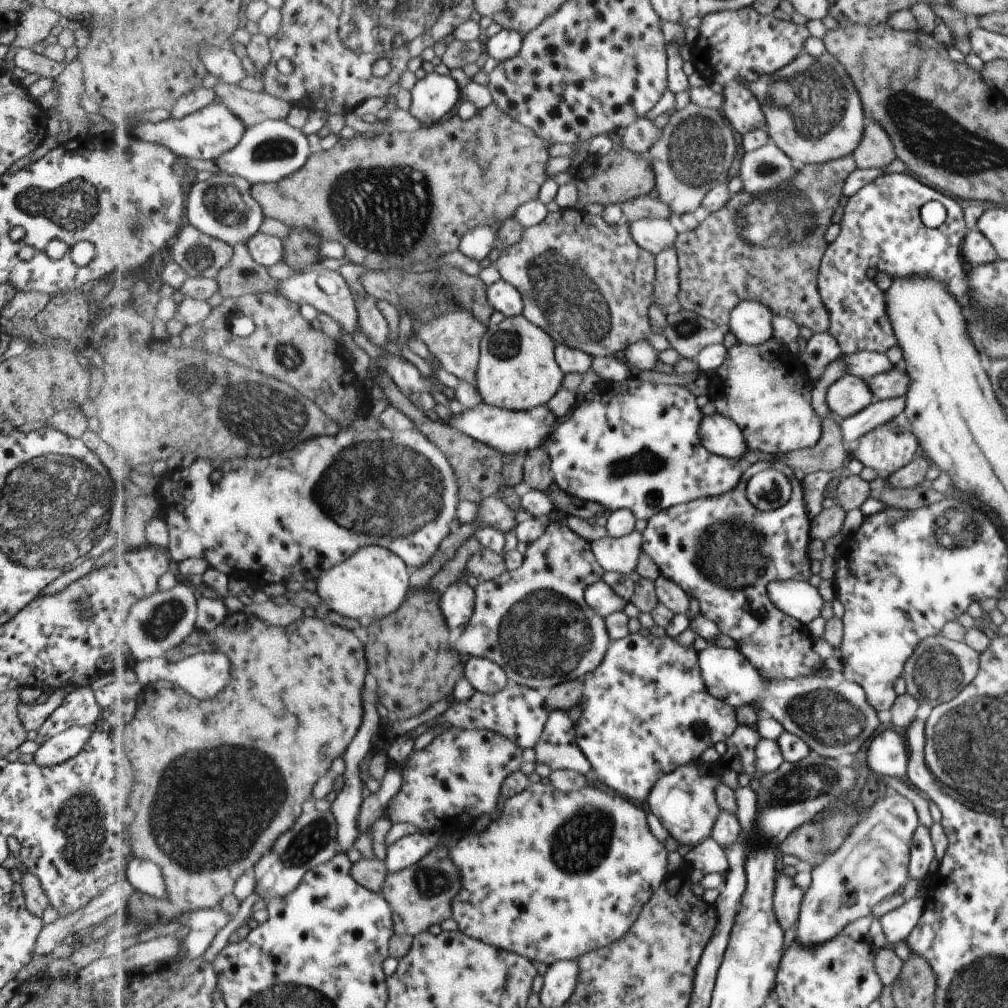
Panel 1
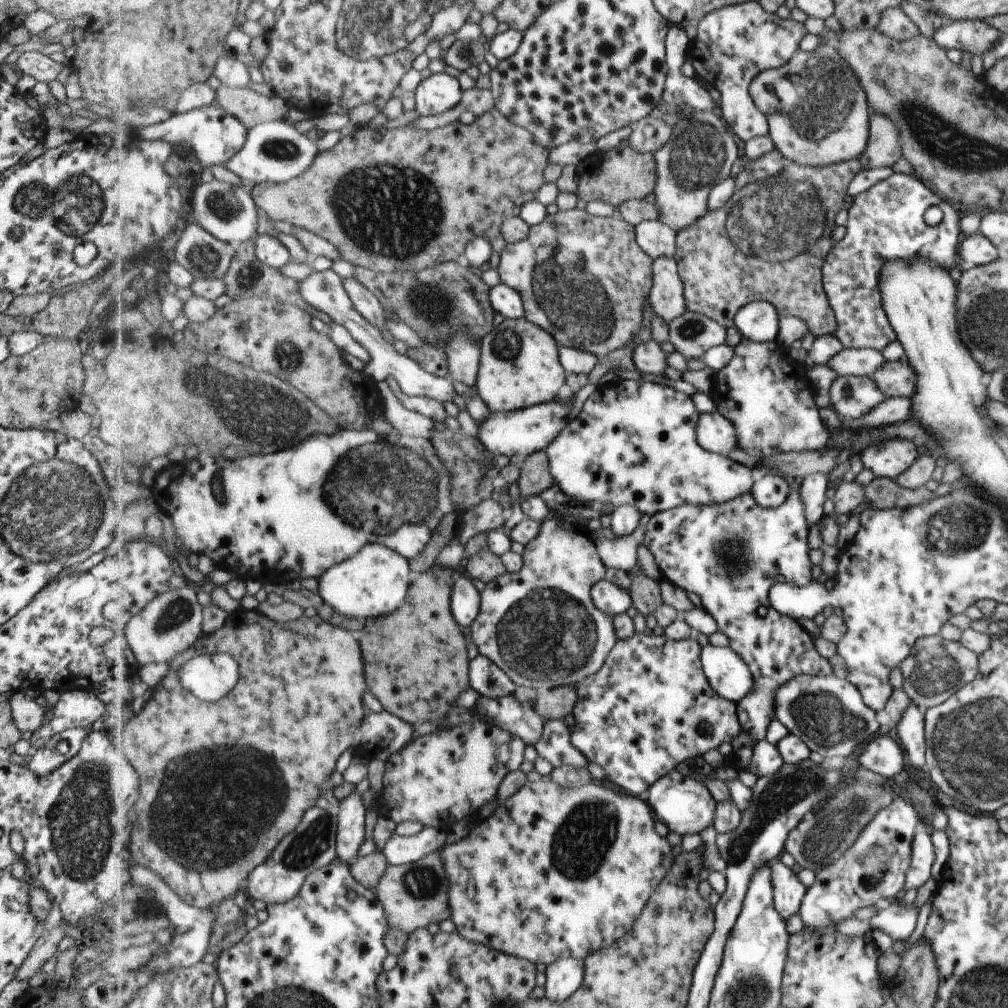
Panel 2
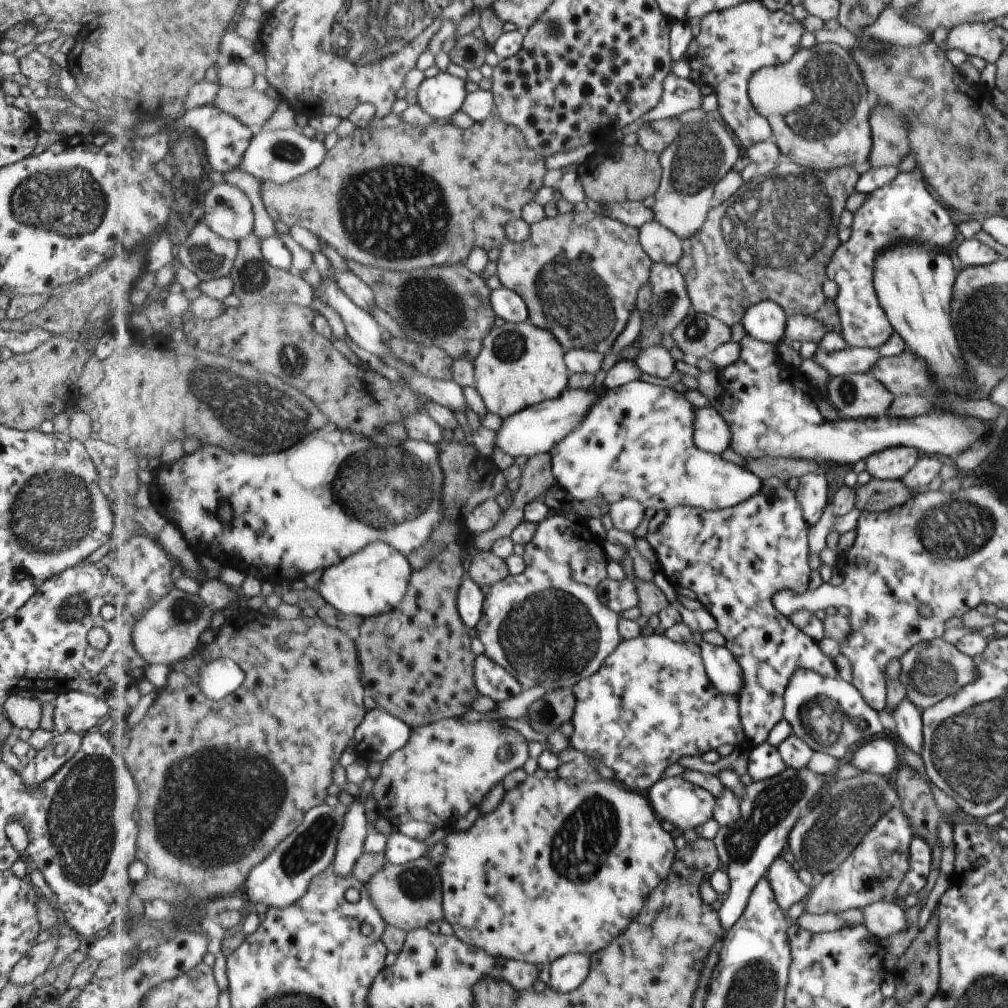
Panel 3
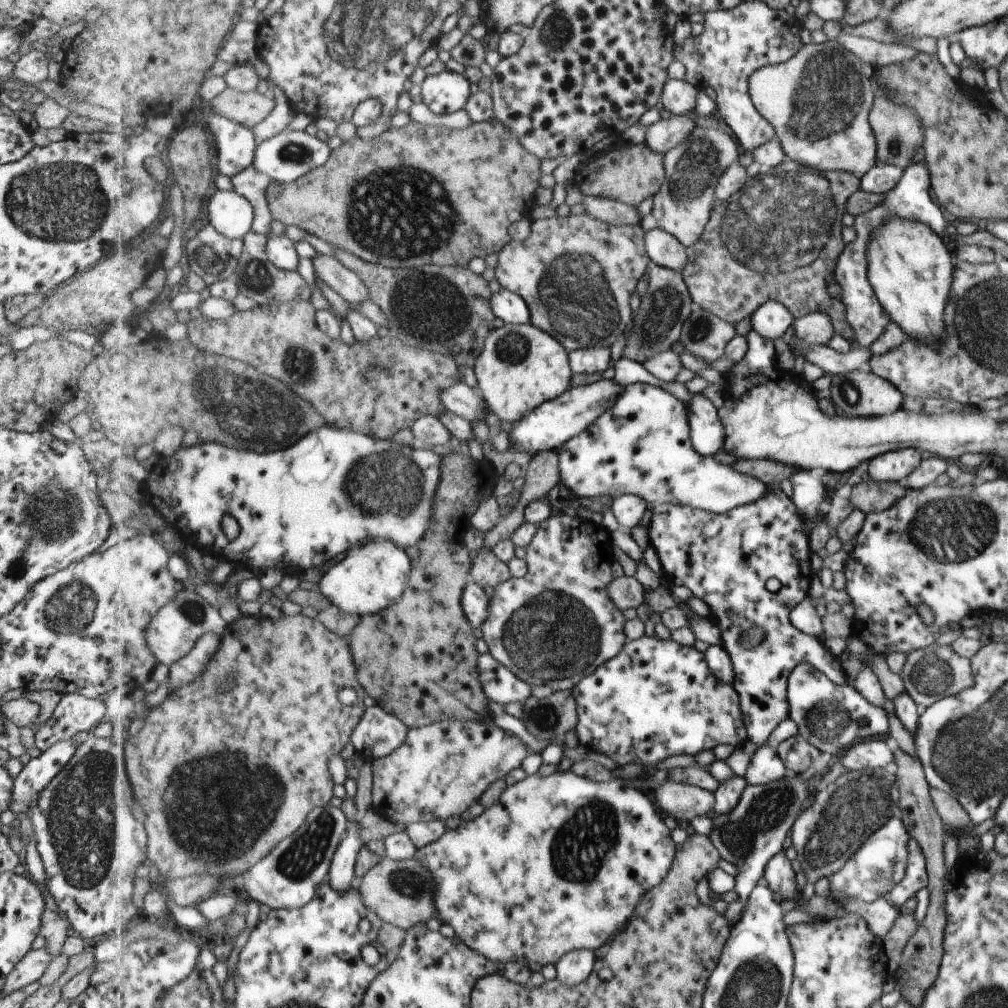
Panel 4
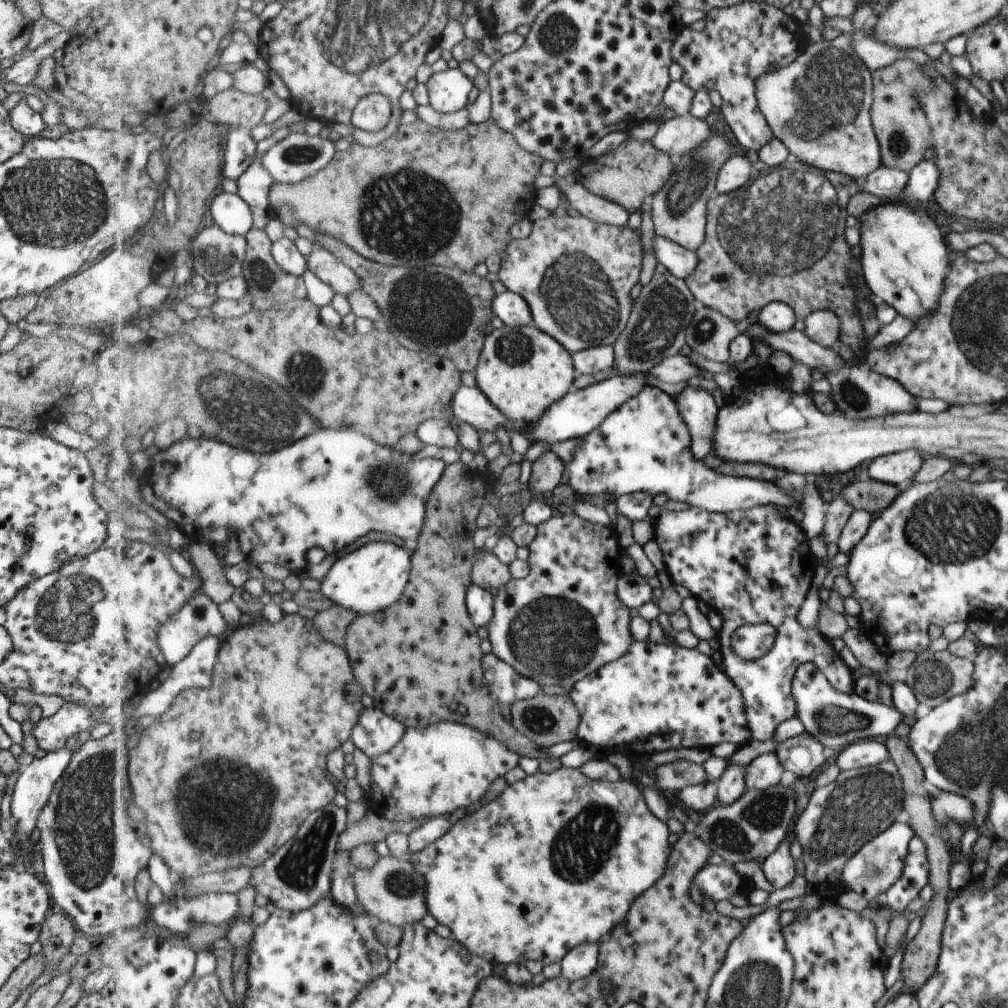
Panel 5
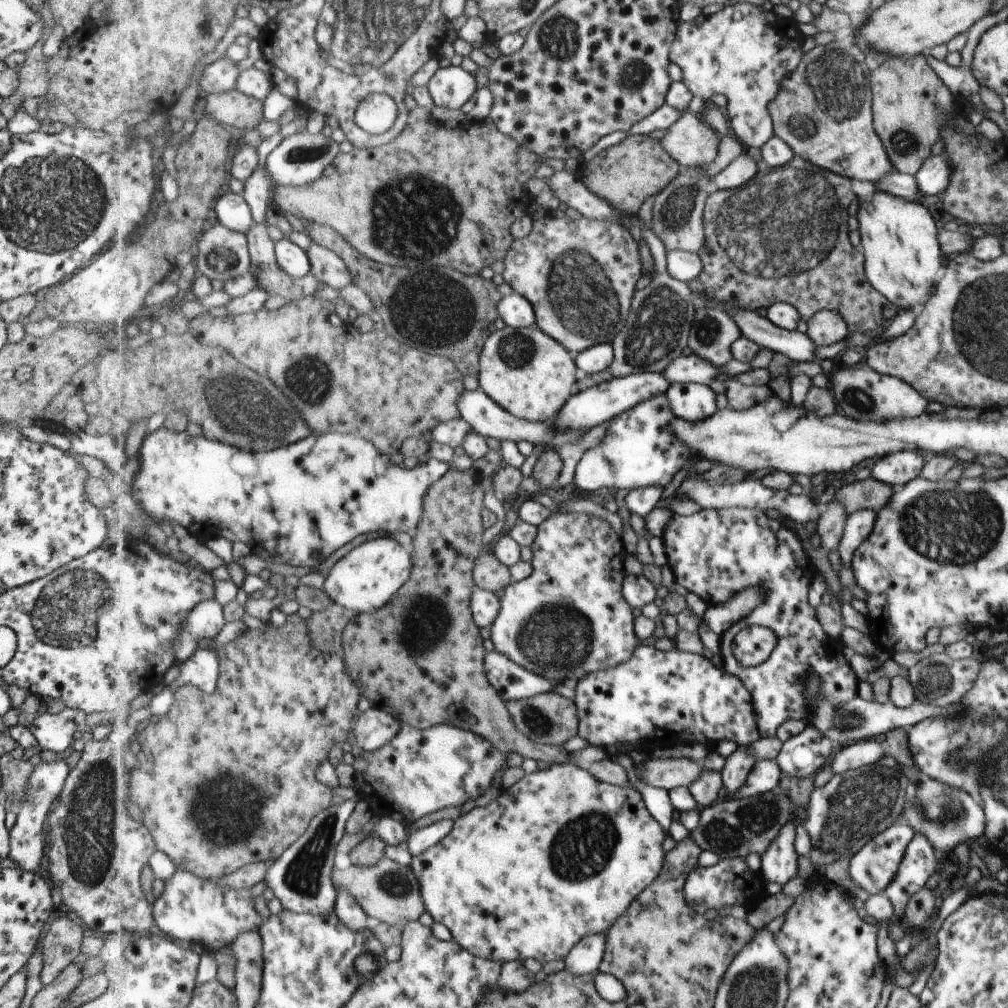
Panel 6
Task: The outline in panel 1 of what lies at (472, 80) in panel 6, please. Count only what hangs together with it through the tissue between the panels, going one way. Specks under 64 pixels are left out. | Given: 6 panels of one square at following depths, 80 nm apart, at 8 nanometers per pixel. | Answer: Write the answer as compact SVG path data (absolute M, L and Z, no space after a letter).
M431 73L418 80L410 91L409 113L424 126L433 126L453 112L463 89L451 76Z

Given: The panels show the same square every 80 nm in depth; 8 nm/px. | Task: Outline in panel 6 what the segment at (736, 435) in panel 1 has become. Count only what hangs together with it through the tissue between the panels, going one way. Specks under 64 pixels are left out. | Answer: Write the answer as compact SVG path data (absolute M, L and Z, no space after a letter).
M673 383L666 392L677 418L689 422L713 416L718 410L718 394L699 383Z

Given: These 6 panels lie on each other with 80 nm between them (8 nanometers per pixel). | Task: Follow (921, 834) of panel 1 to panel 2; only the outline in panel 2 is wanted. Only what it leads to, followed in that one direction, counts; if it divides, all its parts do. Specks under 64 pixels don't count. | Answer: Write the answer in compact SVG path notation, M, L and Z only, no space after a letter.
M918 823L914 832L910 851L910 868L906 874L906 884L903 890L917 890L929 878L929 868L933 862L933 847L925 825Z

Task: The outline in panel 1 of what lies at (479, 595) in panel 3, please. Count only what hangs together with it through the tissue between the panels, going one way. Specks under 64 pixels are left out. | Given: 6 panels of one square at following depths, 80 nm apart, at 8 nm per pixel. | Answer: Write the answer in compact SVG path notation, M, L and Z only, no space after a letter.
M455 582L441 594L439 606L447 620L447 626L453 634L457 634L461 626L465 628L471 622L476 610L476 592L467 582Z

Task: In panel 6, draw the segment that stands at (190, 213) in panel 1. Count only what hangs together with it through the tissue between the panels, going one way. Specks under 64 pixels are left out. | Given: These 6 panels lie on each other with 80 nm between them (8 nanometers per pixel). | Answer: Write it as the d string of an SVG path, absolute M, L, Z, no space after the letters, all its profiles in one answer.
M231 191L223 194L214 205L220 224L231 230L247 234L254 226L255 218L251 216L251 207L243 194Z

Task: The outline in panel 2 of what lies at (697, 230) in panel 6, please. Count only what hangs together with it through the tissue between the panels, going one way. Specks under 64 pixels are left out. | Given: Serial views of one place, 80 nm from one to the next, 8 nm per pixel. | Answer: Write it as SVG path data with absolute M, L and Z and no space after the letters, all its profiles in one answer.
M694 111L689 116L673 125L670 142L655 152L658 165L658 184L656 185L656 204L661 210L660 220L665 221L671 228L684 231L694 227L700 219L709 212L710 195L715 186L731 176L731 168L739 164L739 136L731 124L724 121L723 116L717 116L711 111Z

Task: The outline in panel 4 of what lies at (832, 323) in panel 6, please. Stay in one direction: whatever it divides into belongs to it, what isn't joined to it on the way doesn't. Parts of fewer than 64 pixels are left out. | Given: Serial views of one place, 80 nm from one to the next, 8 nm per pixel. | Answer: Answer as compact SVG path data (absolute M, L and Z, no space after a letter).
M813 312L792 321L793 337L805 344L827 345L834 331L829 318L823 313Z

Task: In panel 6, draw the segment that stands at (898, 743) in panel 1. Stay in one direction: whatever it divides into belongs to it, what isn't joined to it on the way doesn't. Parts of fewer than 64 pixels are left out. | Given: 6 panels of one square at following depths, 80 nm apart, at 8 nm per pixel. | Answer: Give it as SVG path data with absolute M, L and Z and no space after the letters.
M873 739L859 740L839 749L833 756L829 768L831 768L833 775L838 775L845 770L855 770L857 767L881 762L883 756L879 744L873 741Z

